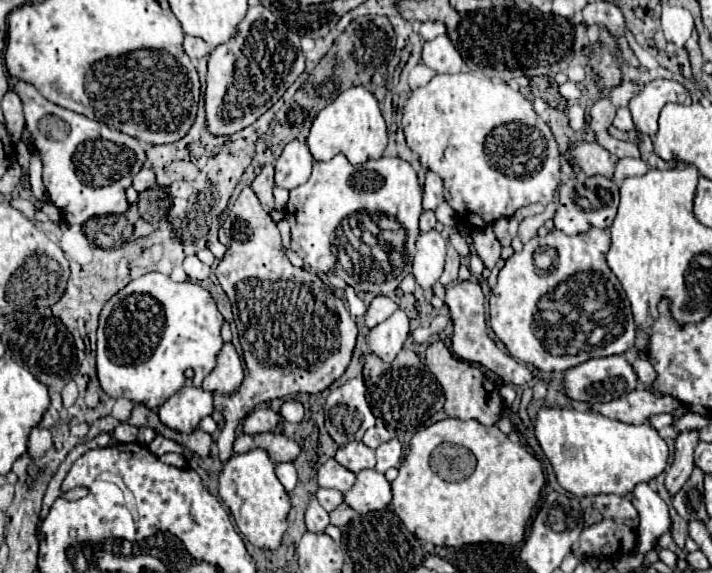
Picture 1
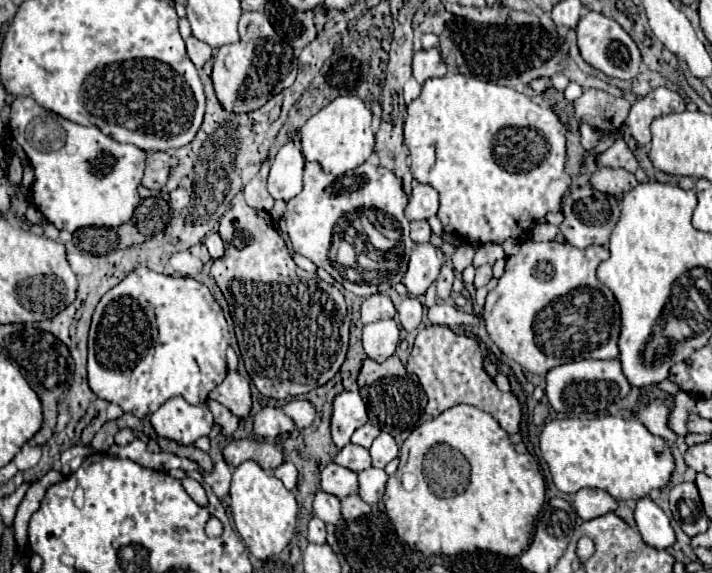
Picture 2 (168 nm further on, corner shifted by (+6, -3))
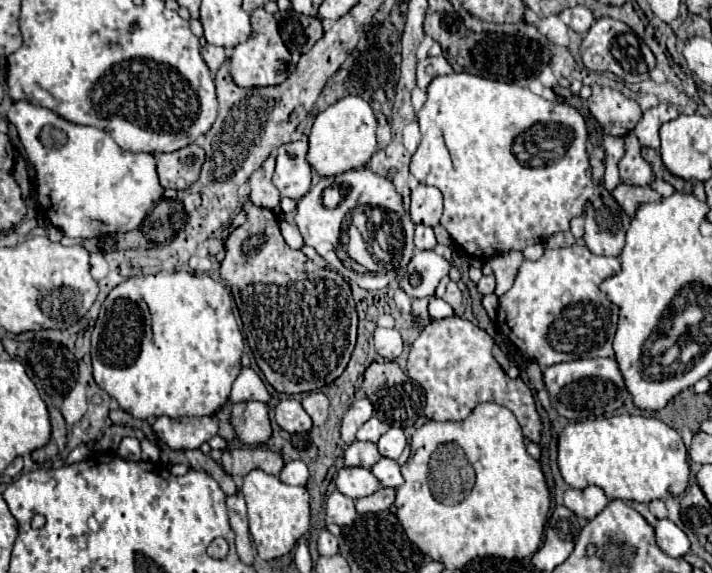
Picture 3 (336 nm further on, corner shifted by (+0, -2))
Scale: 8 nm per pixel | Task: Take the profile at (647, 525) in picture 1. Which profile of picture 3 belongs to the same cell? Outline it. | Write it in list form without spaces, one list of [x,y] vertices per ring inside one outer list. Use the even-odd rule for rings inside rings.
[[[658,519],[654,525],[656,545],[670,557],[684,557],[690,551],[690,541],[686,533],[676,527],[670,519]]]

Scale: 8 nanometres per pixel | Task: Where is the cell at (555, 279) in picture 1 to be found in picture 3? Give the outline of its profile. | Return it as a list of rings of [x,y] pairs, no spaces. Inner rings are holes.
[[[570,245],[562,249],[546,247],[544,255],[538,261],[524,259],[514,285],[500,295],[496,327],[524,353],[524,357],[536,361],[542,369],[590,357],[614,357],[612,341],[618,327],[618,307],[600,291],[600,283],[618,271],[618,257],[600,257],[590,253],[584,245]]]

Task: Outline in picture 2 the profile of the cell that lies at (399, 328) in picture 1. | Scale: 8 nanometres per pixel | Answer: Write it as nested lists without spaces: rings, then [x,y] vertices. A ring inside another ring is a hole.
[[[380,320],[374,324],[364,326],[364,336],[362,336],[364,350],[368,358],[376,362],[384,362],[390,358],[398,344],[400,344],[400,328],[396,320]]]

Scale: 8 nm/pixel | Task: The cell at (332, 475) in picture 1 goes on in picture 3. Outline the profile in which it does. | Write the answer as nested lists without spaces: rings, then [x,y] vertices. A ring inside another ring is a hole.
[[[342,467],[336,477],[336,489],[346,497],[358,499],[380,489],[378,479],[364,467]]]

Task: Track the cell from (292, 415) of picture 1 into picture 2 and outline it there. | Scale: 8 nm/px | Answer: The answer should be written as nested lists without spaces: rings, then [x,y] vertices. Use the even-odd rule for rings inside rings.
[[[294,398],[284,406],[284,412],[296,422],[296,428],[308,428],[316,420],[316,408],[304,400],[304,398]]]

